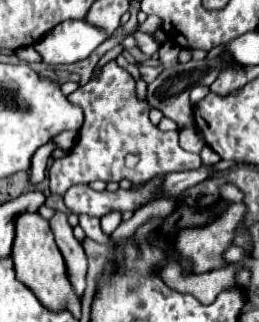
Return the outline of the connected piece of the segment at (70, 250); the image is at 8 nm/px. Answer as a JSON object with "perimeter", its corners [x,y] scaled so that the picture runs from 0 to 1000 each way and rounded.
{"perimeter":[[[216,655],[216,668],[193,680],[193,705],[216,736],[216,761],[247,792],[263,866],[278,879],[278,898],[293,904],[293,922],[317,935],[324,898],[332,898],[332,842],[340,842],[340,811],[317,761],[293,748],[278,730],[278,705],[255,686],[255,661]]]}

